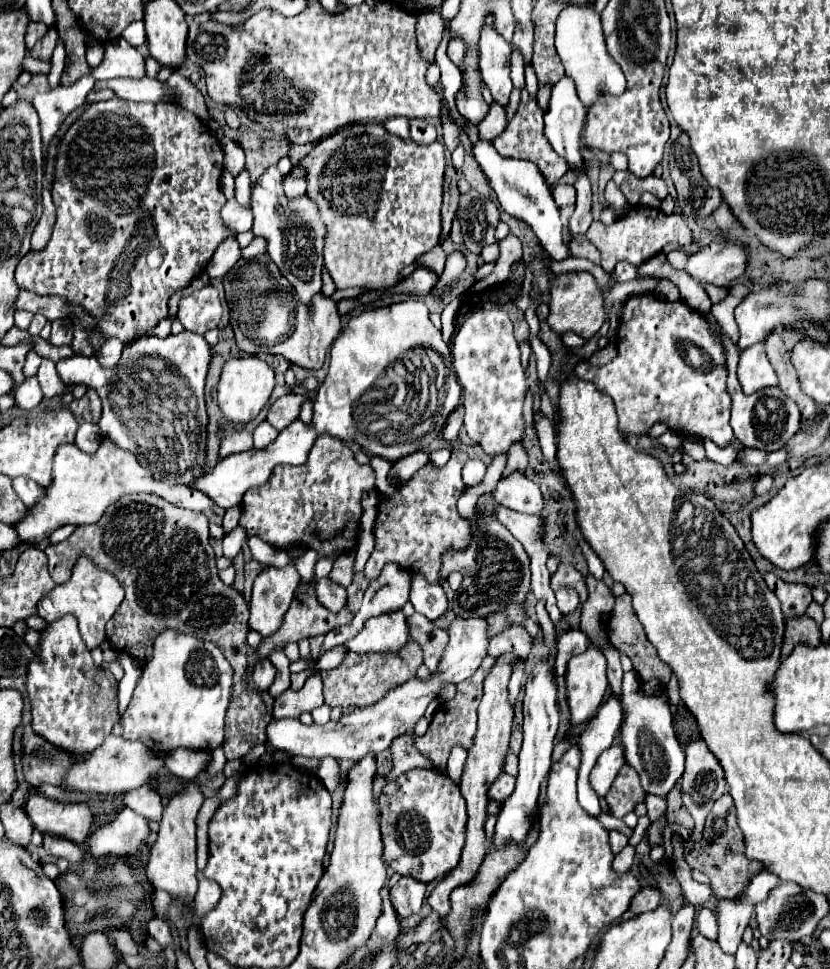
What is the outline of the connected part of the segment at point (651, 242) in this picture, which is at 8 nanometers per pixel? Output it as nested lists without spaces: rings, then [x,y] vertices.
[[[634,208],[630,214],[626,214],[624,218],[616,220],[610,226],[606,226],[602,222],[594,222],[590,226],[590,230],[586,232],[586,236],[600,250],[602,268],[606,272],[610,272],[616,266],[616,262],[620,262],[620,260],[628,260],[630,264],[640,266],[644,260],[660,254],[664,250],[664,246],[668,246],[668,244],[688,248],[692,242],[692,232],[682,216],[678,216],[678,214],[666,216],[662,210],[652,210],[652,208]]]

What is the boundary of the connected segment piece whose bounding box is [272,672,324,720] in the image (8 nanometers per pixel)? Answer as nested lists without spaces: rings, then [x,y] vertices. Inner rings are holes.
[[[312,674],[304,688],[294,692],[294,690],[286,690],[284,694],[280,694],[280,698],[274,698],[274,718],[298,718],[302,712],[312,712],[314,708],[322,706],[324,698],[322,698],[322,680],[320,674]]]

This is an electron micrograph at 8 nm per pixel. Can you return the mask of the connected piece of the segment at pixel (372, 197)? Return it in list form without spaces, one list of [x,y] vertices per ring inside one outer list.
[[[354,124],[348,126],[344,130],[340,130],[338,134],[318,142],[314,146],[314,150],[298,164],[298,168],[292,172],[292,176],[300,176],[306,172],[308,178],[308,196],[312,200],[318,202],[322,218],[328,226],[328,238],[326,238],[326,246],[324,246],[324,260],[326,260],[326,268],[332,276],[332,280],[336,282],[336,288],[354,288],[354,286],[366,286],[368,290],[378,290],[378,288],[390,288],[396,282],[400,282],[398,274],[402,268],[410,266],[420,254],[428,252],[430,248],[434,248],[436,244],[440,244],[440,208],[442,208],[442,180],[444,180],[444,168],[446,168],[446,158],[444,158],[444,146],[440,142],[432,142],[428,146],[420,146],[412,140],[404,142],[404,138],[396,138],[394,134],[388,134],[388,130],[382,124]]]

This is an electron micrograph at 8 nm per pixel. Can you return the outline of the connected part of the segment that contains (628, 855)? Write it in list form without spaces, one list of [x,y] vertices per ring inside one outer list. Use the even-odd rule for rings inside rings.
[[[622,850],[620,854],[616,854],[616,858],[614,858],[614,870],[616,872],[626,872],[626,870],[630,870],[630,866],[632,866],[632,850]]]

